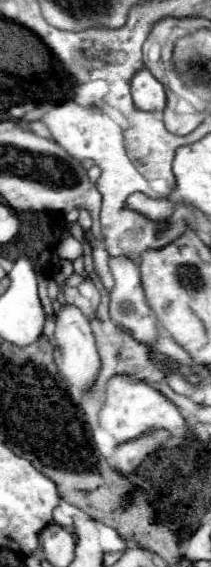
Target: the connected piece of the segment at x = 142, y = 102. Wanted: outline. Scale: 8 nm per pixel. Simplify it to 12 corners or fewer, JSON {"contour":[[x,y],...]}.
{"contour":[[147,71],[131,79],[131,97],[141,111],[163,111],[163,85]]}

